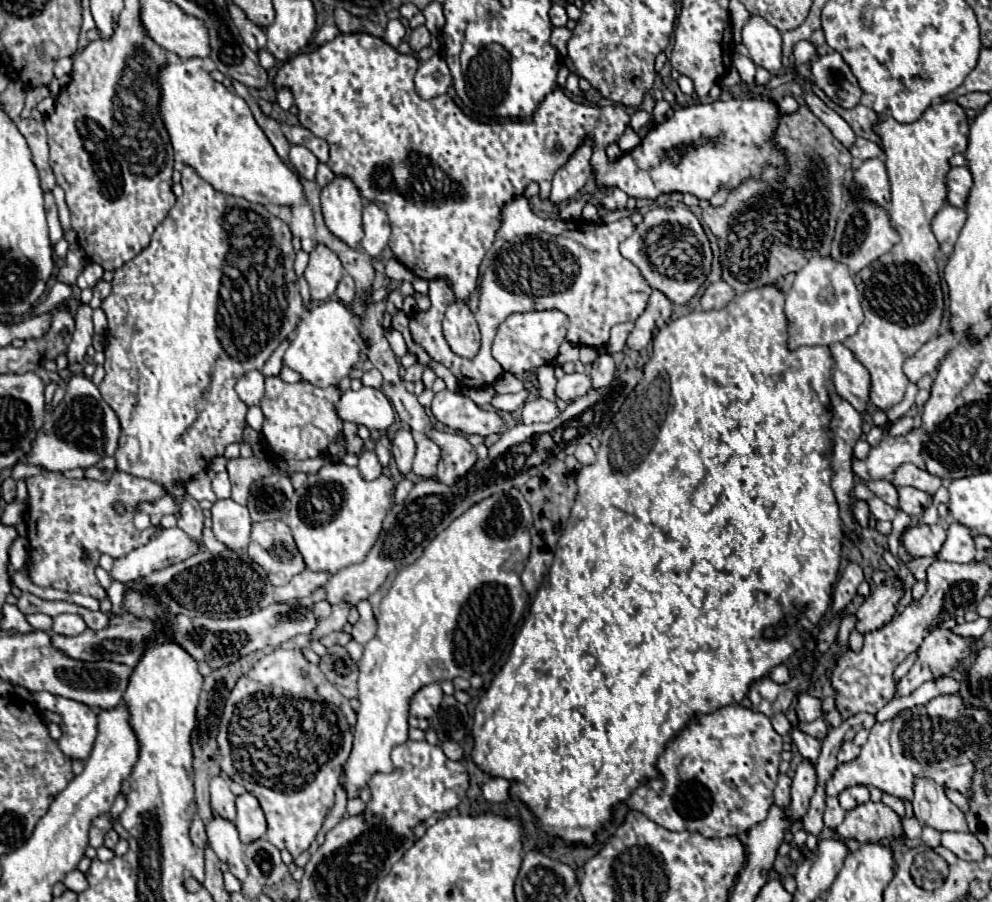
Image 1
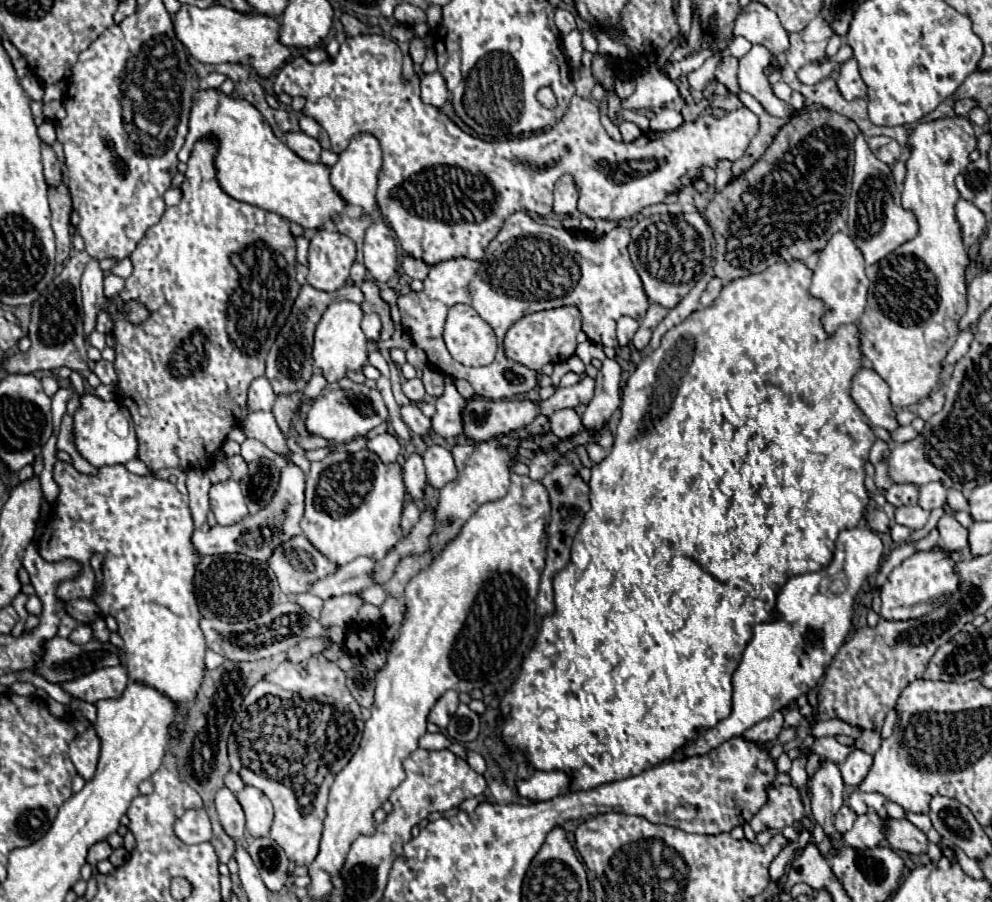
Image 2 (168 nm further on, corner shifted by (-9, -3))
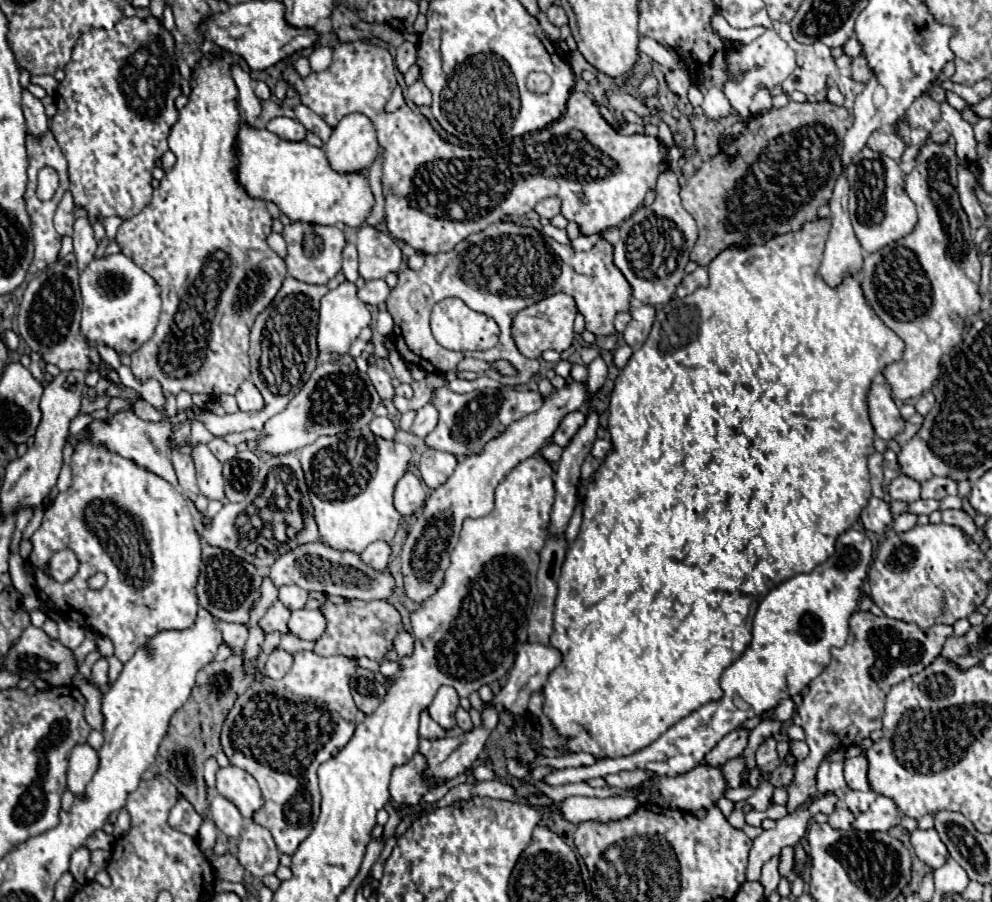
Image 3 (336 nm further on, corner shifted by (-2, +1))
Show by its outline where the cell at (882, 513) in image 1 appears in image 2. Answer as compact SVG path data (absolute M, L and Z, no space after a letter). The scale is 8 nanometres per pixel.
M913 505L913 507L899 507L895 511L895 523L899 525L905 525L909 529L919 529L927 523L929 519L929 511L921 509L919 505Z

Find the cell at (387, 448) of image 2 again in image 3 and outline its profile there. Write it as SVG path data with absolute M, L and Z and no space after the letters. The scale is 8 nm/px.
M374 417L370 423L370 429L374 435L380 435L384 439L394 439L396 435L396 427L388 417Z

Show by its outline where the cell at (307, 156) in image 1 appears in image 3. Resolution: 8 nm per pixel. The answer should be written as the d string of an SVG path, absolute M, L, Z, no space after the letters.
M276 117L276 119L266 123L266 129L270 133L276 133L280 139L288 139L288 141L302 141L302 139L306 139L306 129L296 119Z

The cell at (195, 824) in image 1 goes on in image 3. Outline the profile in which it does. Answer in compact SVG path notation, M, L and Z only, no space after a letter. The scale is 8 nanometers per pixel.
M180 799L168 813L168 823L170 827L196 837L198 835L198 827L202 823L202 817L192 809L192 805L186 799Z

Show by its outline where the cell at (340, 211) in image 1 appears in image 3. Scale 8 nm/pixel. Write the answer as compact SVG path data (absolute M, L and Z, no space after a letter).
M350 113L334 127L332 137L324 145L332 169L338 173L368 171L376 159L376 129L362 113Z

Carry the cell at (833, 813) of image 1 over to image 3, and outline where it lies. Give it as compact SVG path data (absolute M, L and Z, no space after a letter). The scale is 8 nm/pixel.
M836 807L834 809L834 813L830 815L830 827L834 827L834 829L850 829L852 827L852 821L854 821L854 815L850 813L850 809L846 809L846 807Z

